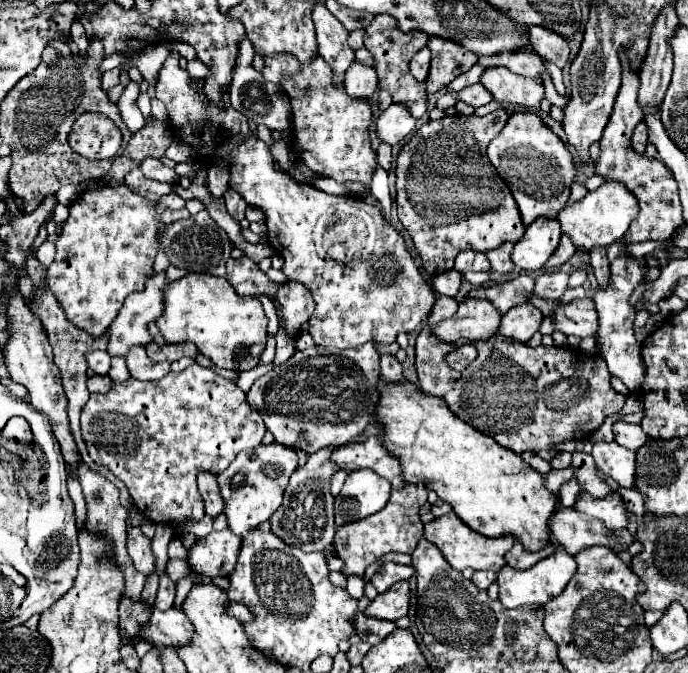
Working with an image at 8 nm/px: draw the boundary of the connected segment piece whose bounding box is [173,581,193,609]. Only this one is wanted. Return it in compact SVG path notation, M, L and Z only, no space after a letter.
M177 581L177 597L175 597L175 609L181 609L185 597L187 597L187 591L193 587L191 581Z

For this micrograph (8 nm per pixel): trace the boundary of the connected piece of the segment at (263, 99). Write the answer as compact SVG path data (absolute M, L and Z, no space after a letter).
M245 37L241 41L239 59L237 59L237 65L235 65L233 81L229 85L229 103L233 103L233 109L237 109L239 113L245 113L245 117L249 121L263 123L269 129L277 129L277 131L283 131L285 135L289 135L289 131L291 131L291 103L289 103L289 97L279 85L265 81L263 75L253 69L253 65L251 65L253 55L255 55L253 45Z

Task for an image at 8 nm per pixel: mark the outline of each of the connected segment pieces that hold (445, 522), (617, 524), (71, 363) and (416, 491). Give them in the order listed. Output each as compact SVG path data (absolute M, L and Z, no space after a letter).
M447 513L443 517L433 519L431 523L425 525L425 537L427 541L431 541L447 559L447 563L457 569L463 571L467 567L479 571L479 569L489 569L489 571L499 571L505 565L505 553L513 547L513 537L501 537L501 539L489 539L483 537L475 531L471 531L455 513Z
M581 491L573 509L601 519L607 525L607 529L625 529L629 525L627 507L623 503L623 497L617 491L611 491L603 499L597 499L597 497L589 495L587 491Z
M43 283L39 289L33 289L33 301L31 301L31 303L27 301L27 305L29 305L29 309L33 311L33 315L37 315L37 317L41 319L41 325L43 325L47 337L49 337L51 347L53 347L53 361L55 361L55 365L57 365L59 371L61 371L65 395L67 395L67 399L69 399L67 411L69 411L69 421L71 421L73 437L75 437L77 449L79 449L79 453L81 453L81 459L83 459L83 462L89 468L99 473L99 467L91 460L89 453L87 453L87 447L85 447L85 443L83 443L83 439L81 439L79 411L81 411L81 407L83 407L83 405L87 403L87 399L89 399L89 391L87 391L87 385L85 385L85 381L87 381L87 375L85 375L85 371L87 371L85 353L87 353L87 351L93 351L93 349L105 351L109 337L103 335L103 337L99 337L99 339L93 339L93 337L89 337L85 331L77 329L77 327L65 317L65 311L61 309L61 305L57 305L57 299L53 297L53 291L49 289L47 283Z
M423 483L405 485L401 491L391 491L391 499L387 501L381 513L373 517L365 517L365 521L353 521L353 525L337 527L333 539L333 551L343 561L341 573L345 577L357 575L363 577L365 569L387 553L413 553L417 539L423 537L423 523L419 519L419 507L427 503L427 489Z

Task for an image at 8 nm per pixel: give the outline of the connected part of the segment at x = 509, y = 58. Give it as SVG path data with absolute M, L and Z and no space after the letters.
M505 51L499 57L497 55L479 57L479 65L483 65L483 67L503 65L517 75L533 77L533 79L539 79L543 83L543 63L541 63L541 57L535 51L517 51L517 53Z

